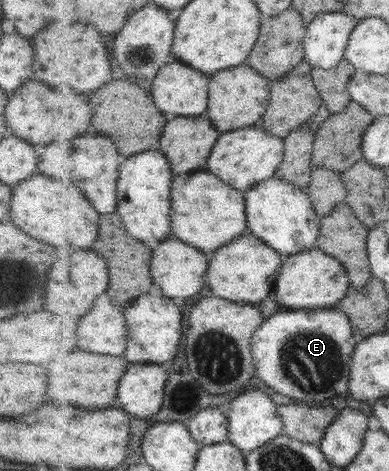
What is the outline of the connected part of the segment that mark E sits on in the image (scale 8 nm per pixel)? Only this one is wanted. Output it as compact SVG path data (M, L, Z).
M338 307L332 308L299 308L287 313L279 311L269 316L267 321L257 328L252 337L252 354L258 369L255 377L271 387L274 391L286 395L293 400L304 403L315 403L333 399L337 395L349 393L349 377L353 363L353 349L359 339L353 333L352 320Z

